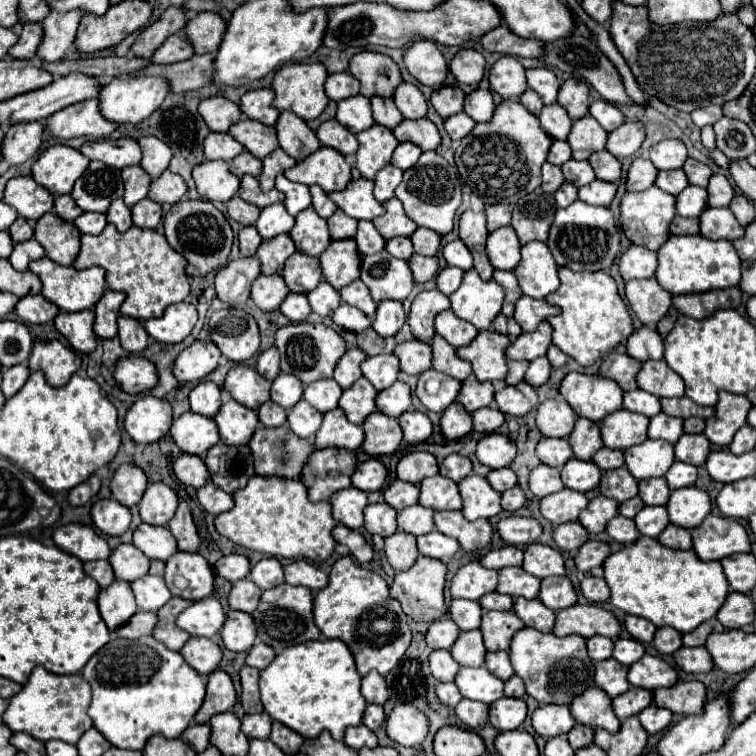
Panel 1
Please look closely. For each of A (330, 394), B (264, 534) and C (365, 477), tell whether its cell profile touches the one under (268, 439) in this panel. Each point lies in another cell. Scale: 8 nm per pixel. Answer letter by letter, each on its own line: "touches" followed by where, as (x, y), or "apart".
A: apart
B: touches (277, 475)
C: apart

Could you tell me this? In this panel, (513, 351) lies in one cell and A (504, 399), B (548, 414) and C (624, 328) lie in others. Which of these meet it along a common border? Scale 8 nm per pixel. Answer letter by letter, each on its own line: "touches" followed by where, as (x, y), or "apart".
A: apart
B: apart
C: touches (551, 329)

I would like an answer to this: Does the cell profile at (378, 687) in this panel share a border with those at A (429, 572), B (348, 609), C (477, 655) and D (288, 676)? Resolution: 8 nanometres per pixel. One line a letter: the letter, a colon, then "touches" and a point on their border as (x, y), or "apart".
A: apart
B: touches (374, 670)
C: apart
D: touches (361, 692)

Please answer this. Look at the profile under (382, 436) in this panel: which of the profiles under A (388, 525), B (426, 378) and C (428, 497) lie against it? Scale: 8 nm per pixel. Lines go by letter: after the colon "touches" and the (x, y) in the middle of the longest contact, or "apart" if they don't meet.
A: apart
B: apart
C: apart

